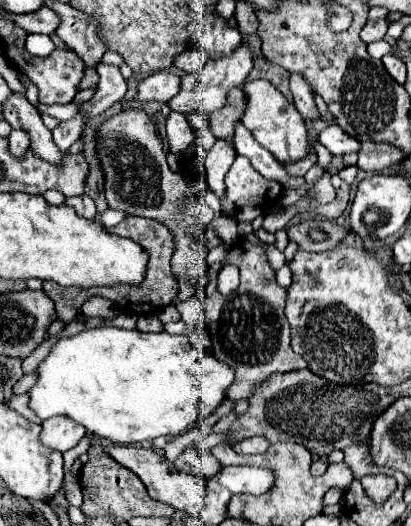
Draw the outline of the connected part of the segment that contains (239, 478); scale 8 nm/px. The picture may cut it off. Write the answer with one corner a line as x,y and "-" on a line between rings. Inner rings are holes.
227,466
217,474
219,484
231,490
231,494
265,494
275,484
273,470
255,466

